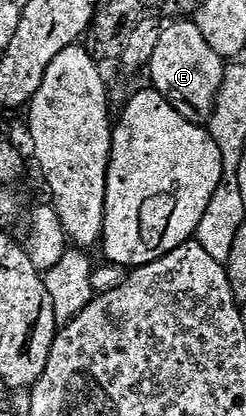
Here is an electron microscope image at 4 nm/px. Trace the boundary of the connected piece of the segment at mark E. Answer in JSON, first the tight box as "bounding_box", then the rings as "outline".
{"bounding_box":[147,19,225,126],"outline":[[[176,19],[161,28],[158,48],[147,72],[152,73],[151,88],[163,95],[183,117],[195,125],[207,126],[222,87],[225,68],[225,58],[220,57],[210,43],[206,43],[195,20]]]}

